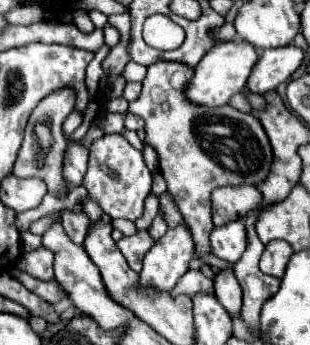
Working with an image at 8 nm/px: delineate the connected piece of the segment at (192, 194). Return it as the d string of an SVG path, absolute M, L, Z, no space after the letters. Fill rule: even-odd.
M156 62L148 66L148 74L142 82L142 94L136 102L130 102L128 114L136 114L146 122L146 142L158 152L160 172L168 184L168 194L174 198L180 214L192 230L196 252L210 254L210 232L212 224L212 202L210 194L218 186L242 186L252 184L258 186L264 182L272 168L272 146L270 140L254 114L244 114L232 106L222 108L194 108L194 104L186 104L186 96L182 96L182 88L190 82L192 68L180 62Z

